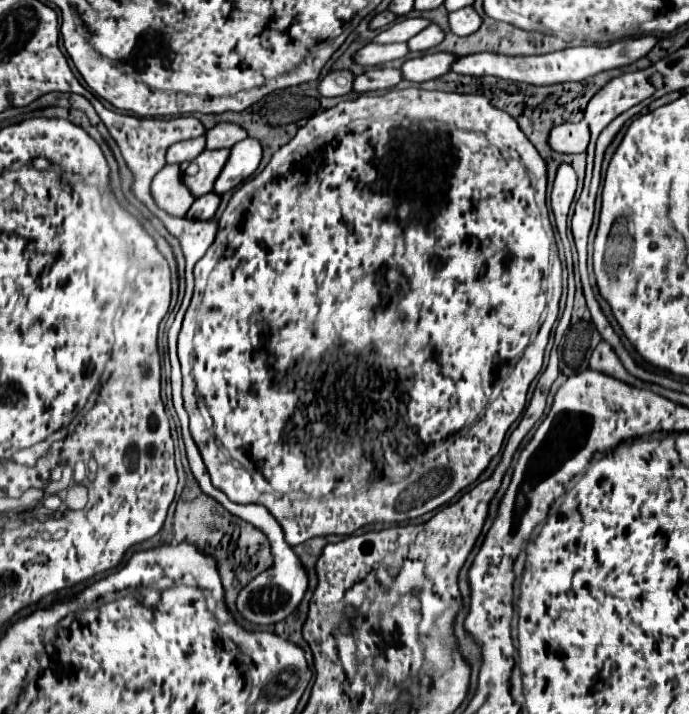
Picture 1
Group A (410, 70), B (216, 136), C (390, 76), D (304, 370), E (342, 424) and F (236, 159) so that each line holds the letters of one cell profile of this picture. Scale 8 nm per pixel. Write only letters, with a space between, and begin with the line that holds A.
A
B
C
D E
F

